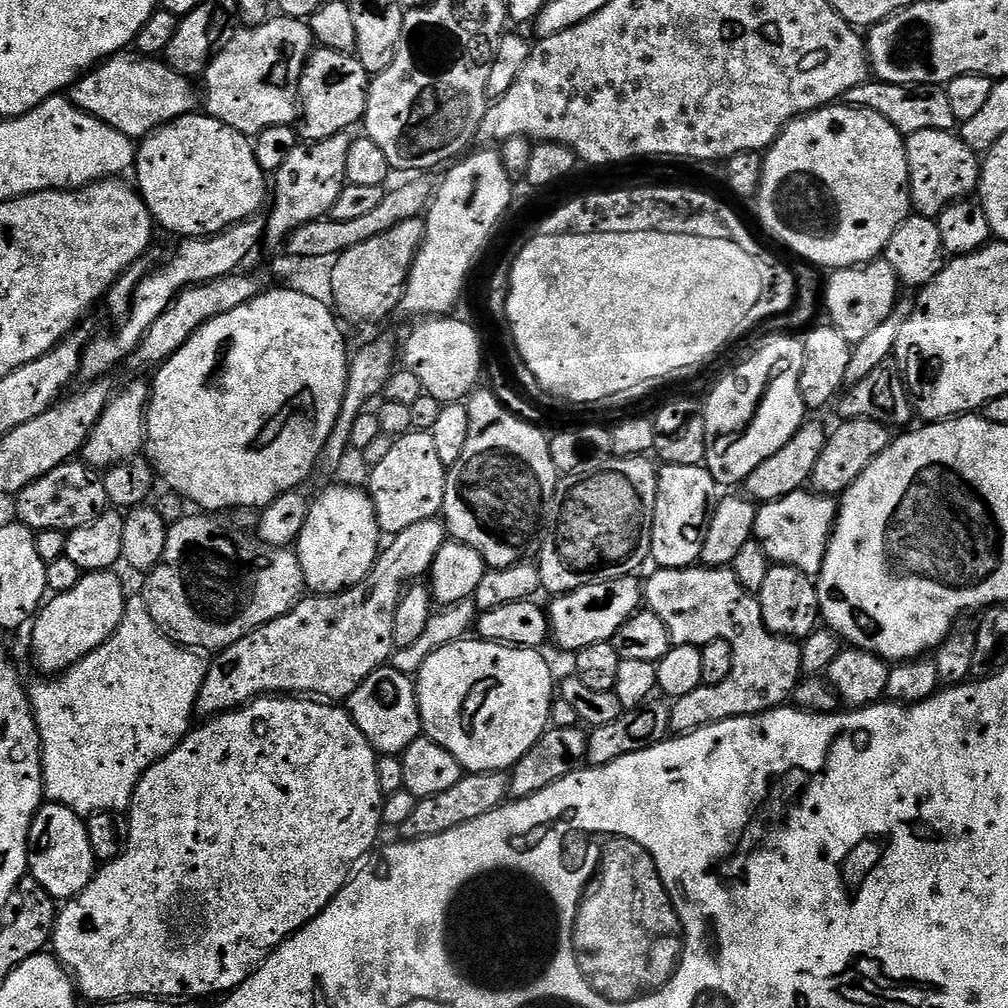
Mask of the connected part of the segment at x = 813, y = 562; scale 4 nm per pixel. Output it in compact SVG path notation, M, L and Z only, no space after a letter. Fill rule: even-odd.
M811 490L786 494L786 498L778 498L774 502L757 507L752 535L773 565L785 564L815 578L820 575L822 562L826 558L837 511L838 504L835 499L821 496Z

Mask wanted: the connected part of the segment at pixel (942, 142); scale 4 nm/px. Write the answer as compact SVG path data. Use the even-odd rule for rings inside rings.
M922 130L907 137L906 147L908 150L908 192L912 196L912 207L919 215L935 218L944 208L948 208L957 200L971 197L977 191L982 164L977 153L968 149L961 142L959 135L938 130Z

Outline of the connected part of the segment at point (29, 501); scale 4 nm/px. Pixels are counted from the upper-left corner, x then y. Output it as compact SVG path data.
M69 462L50 470L50 474L23 488L15 497L14 503L15 519L27 528L36 532L60 531L65 534L78 526L94 522L94 518L110 508L101 473L83 462Z

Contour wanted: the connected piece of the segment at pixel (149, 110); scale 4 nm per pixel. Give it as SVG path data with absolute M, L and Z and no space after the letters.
M125 50L96 65L91 72L84 73L70 89L70 99L75 108L81 108L86 114L122 130L122 134L133 138L143 138L177 120L189 115L198 104L198 92L192 89L193 81L187 76L178 74L163 59L142 56L132 50Z

